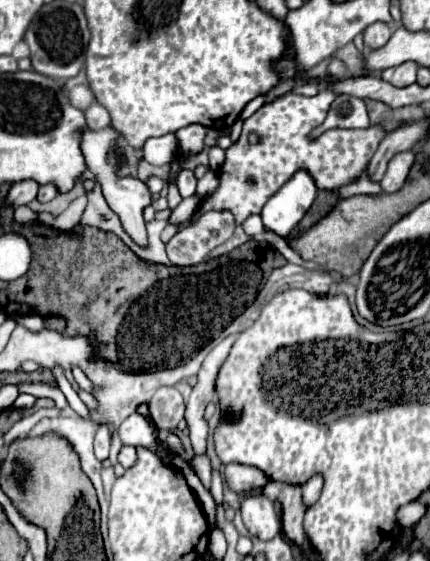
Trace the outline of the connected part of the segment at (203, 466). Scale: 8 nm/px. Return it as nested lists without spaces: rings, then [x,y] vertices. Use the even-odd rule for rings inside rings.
[[[196,455],[196,457],[192,457],[192,467],[194,467],[196,475],[200,477],[200,481],[204,483],[204,487],[210,491],[210,485],[212,485],[212,469],[210,469],[208,455]]]

